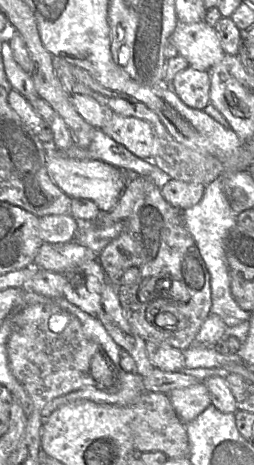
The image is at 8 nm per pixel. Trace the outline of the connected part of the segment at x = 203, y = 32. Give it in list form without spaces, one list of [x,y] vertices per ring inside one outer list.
[[[204,21],[197,23],[179,22],[174,30],[170,42],[175,45],[178,53],[189,63],[189,66],[200,71],[209,71],[218,64],[226,55],[215,27]]]

